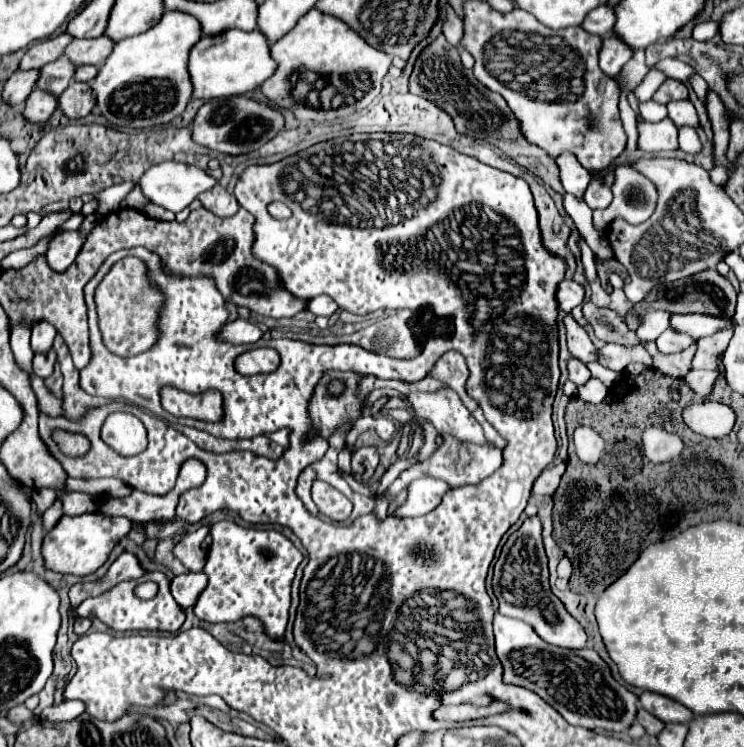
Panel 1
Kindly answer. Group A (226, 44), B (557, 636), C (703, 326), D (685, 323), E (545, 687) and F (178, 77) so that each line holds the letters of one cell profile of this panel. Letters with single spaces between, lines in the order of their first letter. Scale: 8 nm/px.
A
B
C D
E
F

